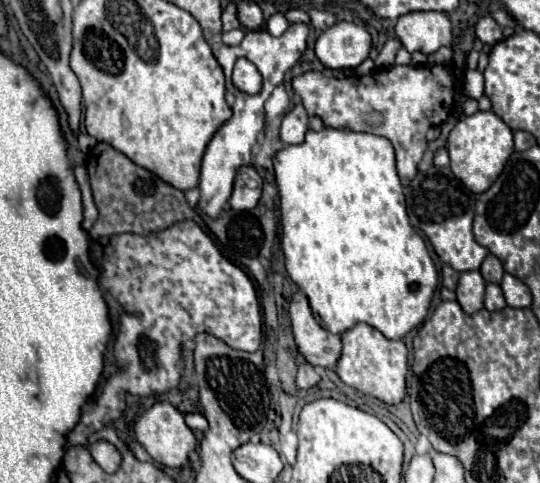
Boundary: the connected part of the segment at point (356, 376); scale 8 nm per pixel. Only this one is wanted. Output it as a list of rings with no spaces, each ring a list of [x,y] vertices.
[[[356,324],[342,334],[342,354],[336,362],[336,374],[346,386],[386,404],[400,404],[406,396],[406,372],[408,350],[402,340],[388,340],[380,330],[368,324]]]

